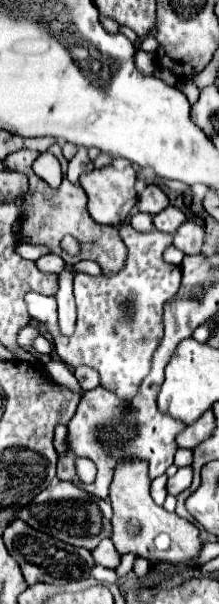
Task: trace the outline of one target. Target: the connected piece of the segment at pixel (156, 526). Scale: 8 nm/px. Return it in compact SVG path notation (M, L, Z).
M139 459L123 461L113 469L113 483L109 491L111 507L113 507L113 533L111 539L121 555L135 553L137 557L145 557L151 563L169 561L169 563L185 563L199 555L201 539L199 529L181 519L177 513L169 513L163 507L157 507L149 495L149 465Z

